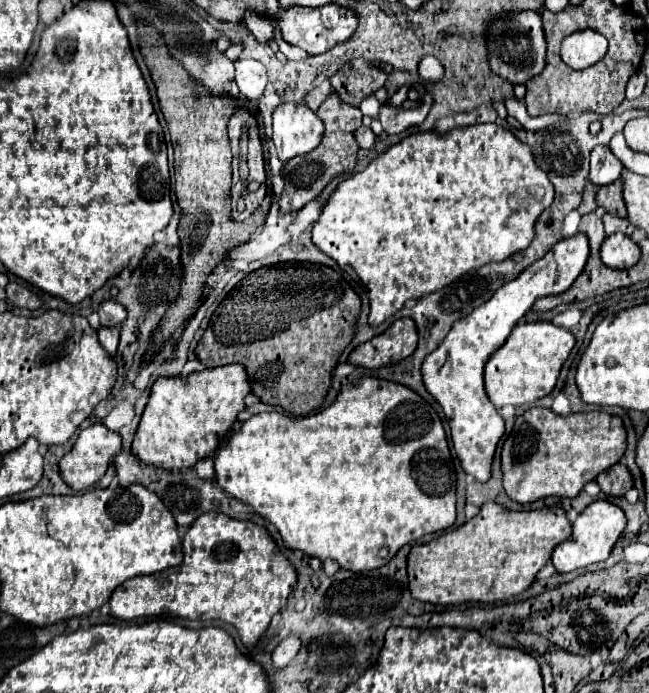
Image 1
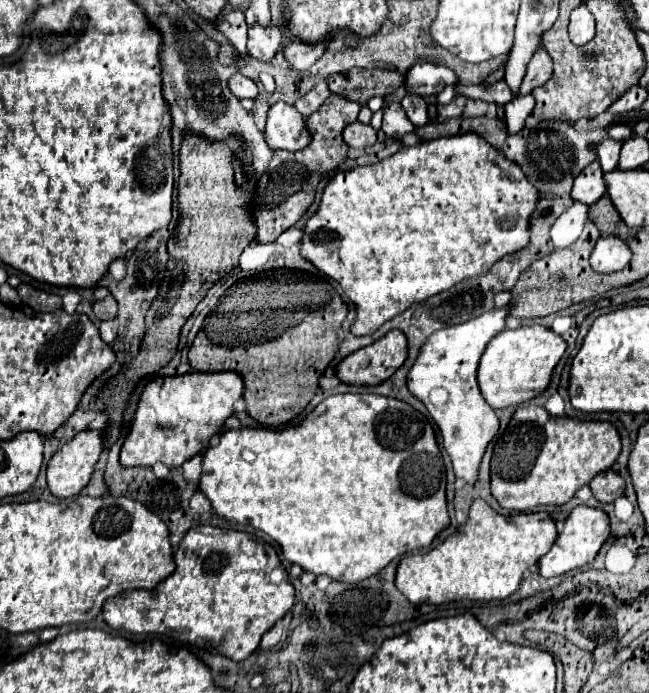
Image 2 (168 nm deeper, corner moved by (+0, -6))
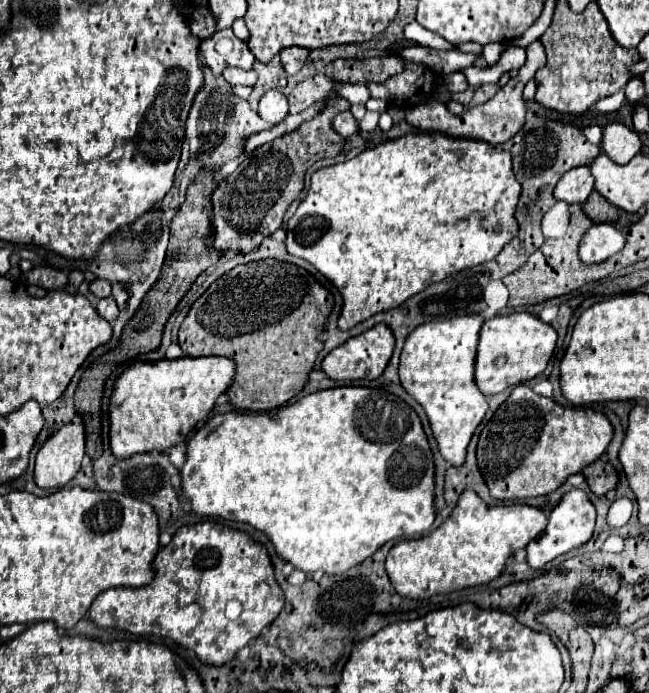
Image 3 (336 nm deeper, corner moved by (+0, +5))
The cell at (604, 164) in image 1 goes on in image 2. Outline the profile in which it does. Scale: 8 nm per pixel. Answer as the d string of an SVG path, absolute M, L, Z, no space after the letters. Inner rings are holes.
M593 162L591 166L587 166L577 178L575 178L575 184L573 184L573 192L571 196L577 200L577 202L583 202L587 206L595 204L603 194L605 194L605 184L603 184L603 170L601 170L601 164L599 162Z

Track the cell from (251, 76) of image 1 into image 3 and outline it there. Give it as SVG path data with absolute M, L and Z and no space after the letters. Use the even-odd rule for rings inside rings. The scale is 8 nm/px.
M229 67L223 71L223 77L227 83L231 85L255 85L257 81L257 73L253 69L245 71L245 69L237 69L237 67Z

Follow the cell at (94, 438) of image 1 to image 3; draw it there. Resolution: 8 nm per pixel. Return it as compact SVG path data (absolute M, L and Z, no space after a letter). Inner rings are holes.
M71 421L49 435L35 457L35 483L43 489L61 489L81 467L85 457L83 423Z

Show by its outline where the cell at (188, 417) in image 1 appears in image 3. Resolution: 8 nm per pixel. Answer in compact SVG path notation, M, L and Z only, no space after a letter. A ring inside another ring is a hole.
M179 357L159 361L133 361L115 379L109 399L109 445L117 459L127 459L137 453L165 451L177 443L185 443L195 425L209 417L217 397L227 391L235 375L235 363L227 357Z

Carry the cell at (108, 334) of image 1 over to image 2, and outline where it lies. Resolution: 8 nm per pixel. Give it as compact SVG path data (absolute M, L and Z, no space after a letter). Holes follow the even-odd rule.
M115 320L101 322L99 332L101 332L101 338L103 338L103 342L105 342L105 344L113 344L115 334L117 334L117 322L115 322Z

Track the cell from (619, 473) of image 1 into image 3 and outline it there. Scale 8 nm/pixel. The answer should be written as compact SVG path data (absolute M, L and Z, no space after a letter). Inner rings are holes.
M597 459L595 463L587 465L581 473L585 475L589 489L595 495L605 495L607 491L615 489L615 485L619 481L617 471L613 469L613 465L607 459Z

